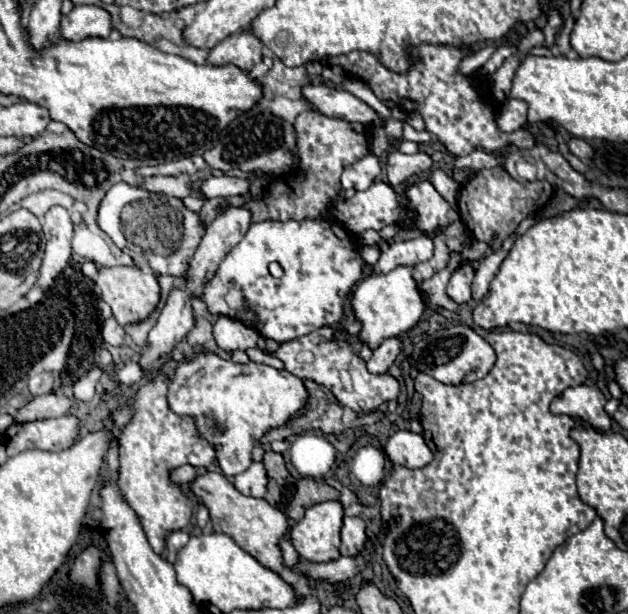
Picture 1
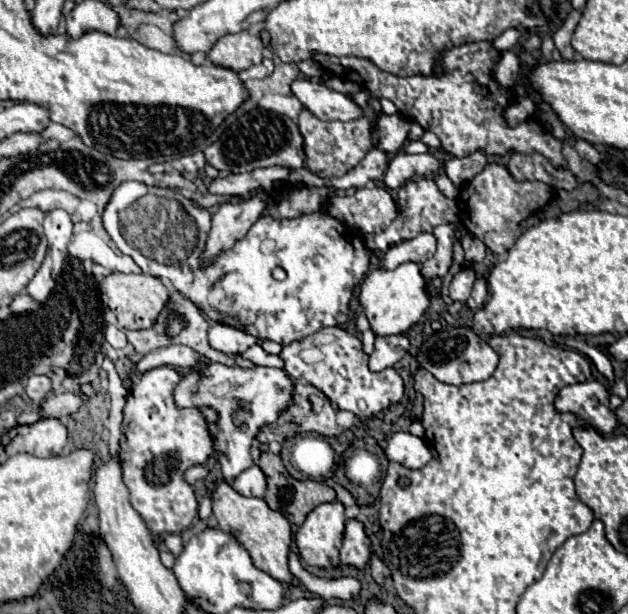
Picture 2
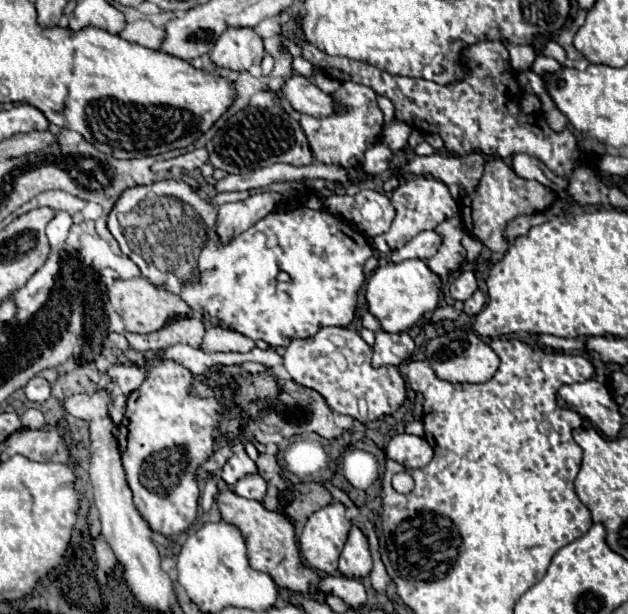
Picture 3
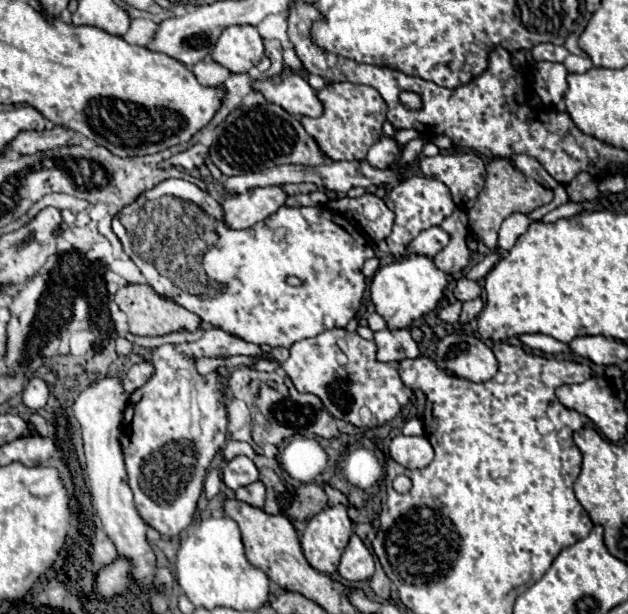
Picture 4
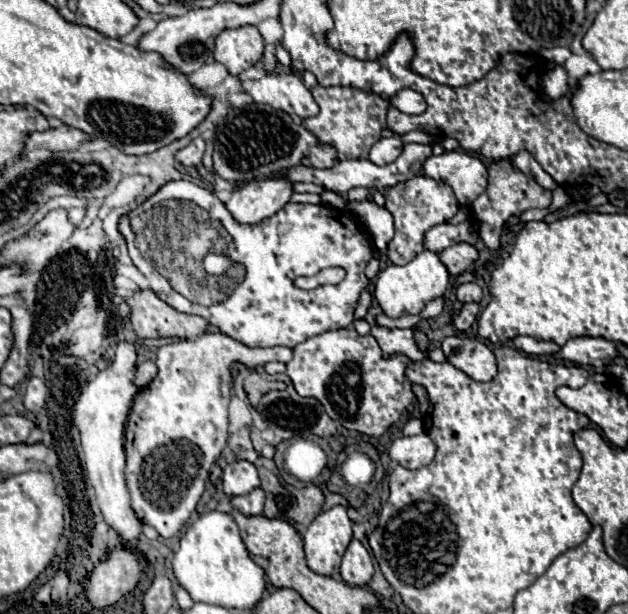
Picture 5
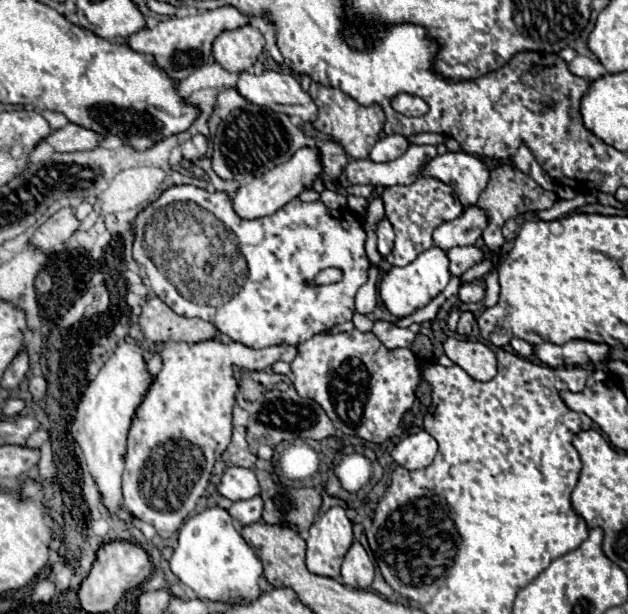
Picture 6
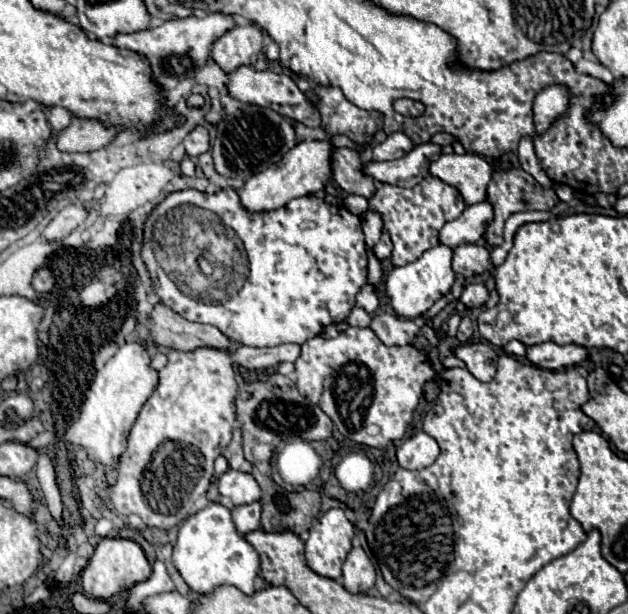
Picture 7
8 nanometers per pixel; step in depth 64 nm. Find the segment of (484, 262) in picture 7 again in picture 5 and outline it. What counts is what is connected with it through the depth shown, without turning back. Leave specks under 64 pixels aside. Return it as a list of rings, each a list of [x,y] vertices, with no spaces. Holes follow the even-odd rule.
[[[462,242],[462,244],[450,246],[444,252],[440,252],[440,260],[446,264],[446,268],[452,276],[458,276],[458,274],[474,268],[474,264],[478,260],[478,250],[474,246]]]

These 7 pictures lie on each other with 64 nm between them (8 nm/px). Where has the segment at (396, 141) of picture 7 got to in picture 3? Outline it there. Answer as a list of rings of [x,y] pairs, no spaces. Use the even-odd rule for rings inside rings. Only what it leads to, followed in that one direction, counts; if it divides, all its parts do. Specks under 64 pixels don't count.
[[[378,142],[378,144],[374,144],[372,148],[368,148],[366,158],[364,158],[364,162],[362,162],[362,168],[364,168],[368,174],[380,176],[384,170],[388,170],[392,156],[394,156],[394,152],[390,150],[390,146],[384,144],[384,142]]]

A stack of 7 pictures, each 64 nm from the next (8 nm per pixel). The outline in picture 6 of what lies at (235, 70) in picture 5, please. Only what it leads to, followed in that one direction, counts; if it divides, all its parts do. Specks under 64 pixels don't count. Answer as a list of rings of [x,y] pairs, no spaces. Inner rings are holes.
[[[240,26],[236,30],[222,32],[214,40],[212,54],[224,70],[238,74],[242,70],[250,70],[262,50],[264,36],[260,34],[260,30],[252,26]]]

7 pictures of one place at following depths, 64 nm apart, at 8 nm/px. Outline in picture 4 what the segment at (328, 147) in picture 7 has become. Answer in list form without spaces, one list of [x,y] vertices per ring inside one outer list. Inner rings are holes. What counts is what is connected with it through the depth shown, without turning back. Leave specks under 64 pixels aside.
[[[264,186],[264,188],[252,188],[244,194],[230,196],[222,208],[226,214],[226,222],[232,228],[250,228],[260,220],[266,220],[270,214],[274,214],[288,198],[288,194],[282,190],[282,186]]]

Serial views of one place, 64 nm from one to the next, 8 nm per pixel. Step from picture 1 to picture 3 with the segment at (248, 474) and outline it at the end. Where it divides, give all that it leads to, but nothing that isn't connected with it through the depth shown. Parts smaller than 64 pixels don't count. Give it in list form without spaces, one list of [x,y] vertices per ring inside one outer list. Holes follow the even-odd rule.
[[[252,474],[252,476],[242,478],[242,480],[234,486],[234,492],[236,492],[238,496],[242,496],[242,498],[262,502],[264,496],[266,496],[266,482],[264,482],[264,478],[260,478],[258,474]]]

